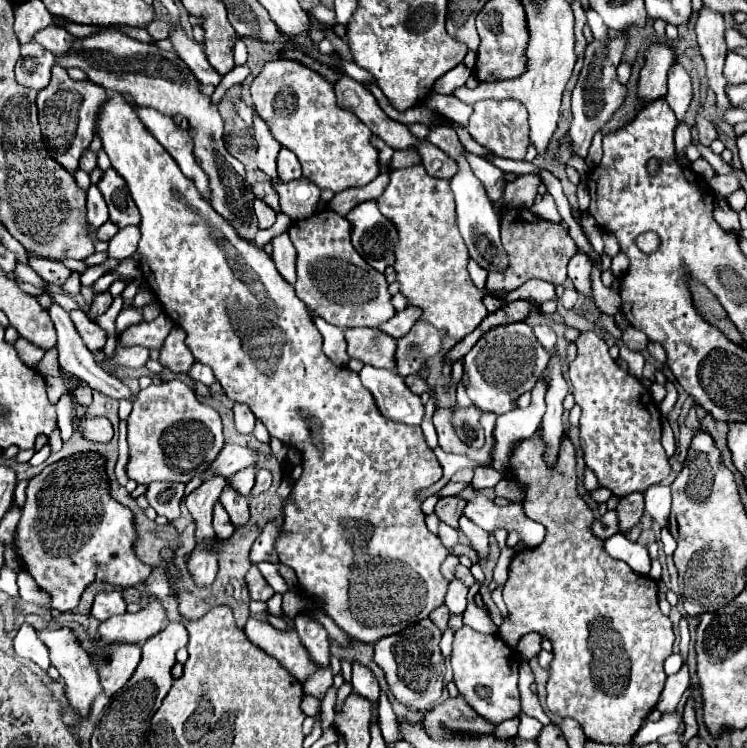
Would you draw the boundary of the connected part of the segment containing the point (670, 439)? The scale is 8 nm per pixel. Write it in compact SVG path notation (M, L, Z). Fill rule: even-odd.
M662 417L662 433L661 433L661 443L667 456L670 458L676 451L674 435L672 429L665 417Z

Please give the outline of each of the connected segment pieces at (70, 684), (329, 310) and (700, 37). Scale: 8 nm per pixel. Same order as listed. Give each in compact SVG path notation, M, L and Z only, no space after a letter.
M45 629L45 631L37 631L37 635L49 647L49 651L51 651L51 665L61 675L69 707L77 713L79 719L85 717L91 711L91 707L93 707L93 703L95 703L95 699L97 699L97 695L101 691L97 669L91 663L91 659L87 659L87 651L79 645L79 641L75 639L75 635L73 635L71 629L55 629L55 631Z
M331 209L319 215L295 221L289 227L291 243L297 251L297 283L295 293L313 315L341 329L347 327L379 327L395 315L385 275L375 271L351 245L349 223Z
M701 5L695 33L697 33L697 43L701 47L701 55L706 65L709 87L716 95L717 119L723 119L725 111L731 109L731 103L725 91L727 81L723 74L727 55L727 45L723 39L723 33L725 33L723 15Z

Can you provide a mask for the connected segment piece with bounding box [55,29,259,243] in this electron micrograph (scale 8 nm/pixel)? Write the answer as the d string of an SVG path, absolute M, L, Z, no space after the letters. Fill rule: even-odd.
M105 29L89 37L75 39L71 43L71 49L65 55L59 55L55 63L65 69L79 67L87 73L89 81L135 99L135 105L139 107L153 107L171 117L183 113L191 125L191 137L195 139L195 157L209 177L211 207L233 225L241 239L249 243L255 241L255 235L259 231L251 207L255 195L251 195L251 187L245 181L243 163L239 163L227 151L223 141L223 119L217 113L217 107L207 95L199 91L199 81L191 75L189 67L179 59L179 55L175 55L175 51L163 51L157 45L131 39L117 29Z

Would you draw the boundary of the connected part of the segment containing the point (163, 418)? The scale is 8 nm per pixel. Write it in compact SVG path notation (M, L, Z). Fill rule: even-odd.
M179 379L161 385L149 385L147 389L139 391L133 411L127 419L127 441L127 477L141 485L149 485L153 481L187 483L213 463L215 455L225 443L219 413L201 403L193 389Z

